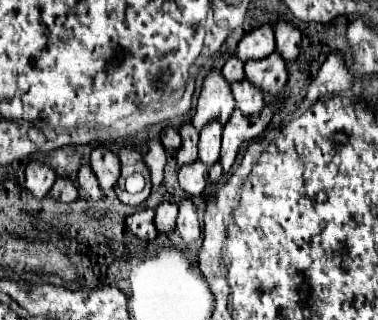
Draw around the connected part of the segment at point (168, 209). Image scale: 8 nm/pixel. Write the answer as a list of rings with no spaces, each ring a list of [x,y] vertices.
[[[160,203],[156,209],[156,229],[160,233],[172,233],[176,231],[176,215],[178,207],[172,203]]]

